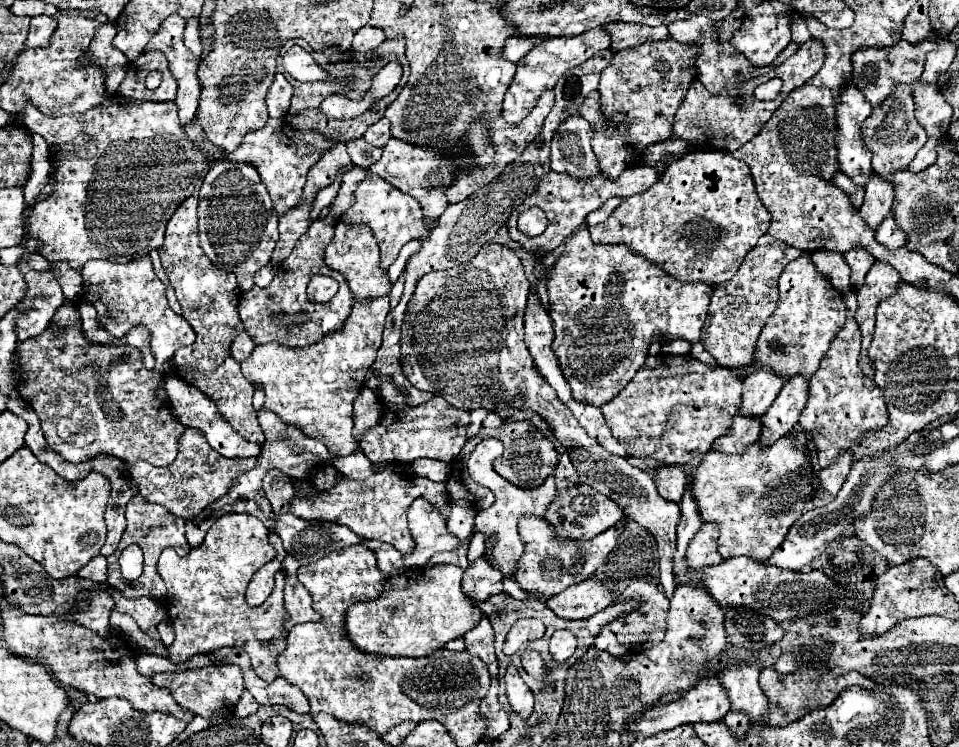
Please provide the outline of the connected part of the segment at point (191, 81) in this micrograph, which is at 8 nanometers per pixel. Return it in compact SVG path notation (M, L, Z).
M168 16L164 20L164 24L160 26L160 30L154 34L154 38L150 40L150 44L146 46L146 52L152 52L152 50L160 50L166 54L166 58L170 60L170 72L172 76L176 78L178 82L178 96L176 96L176 104L178 104L178 114L180 114L180 122L182 126L186 126L194 114L196 114L196 108L198 108L198 100L200 100L200 84L198 84L198 64L200 60L184 46L182 42L182 34L184 34L184 26L186 26L186 20L180 18L180 16Z

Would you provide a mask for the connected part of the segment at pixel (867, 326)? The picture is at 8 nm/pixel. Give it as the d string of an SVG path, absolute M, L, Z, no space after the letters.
M874 262L874 266L870 268L864 286L858 290L858 310L856 310L856 324L862 330L862 354L860 354L860 366L866 374L874 374L874 364L868 356L868 346L872 342L872 334L874 334L874 316L876 316L876 306L882 298L892 296L898 286L900 286L902 278L898 276L898 272L894 272L894 268L890 268L884 262Z

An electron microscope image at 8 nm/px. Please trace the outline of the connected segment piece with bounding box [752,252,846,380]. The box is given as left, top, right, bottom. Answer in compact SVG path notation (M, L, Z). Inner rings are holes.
M804 252L798 260L790 262L780 276L778 308L772 312L758 336L752 368L766 366L784 380L790 380L798 374L808 380L818 370L826 348L830 348L844 320L846 308L842 304L842 294L832 288L832 284L822 274L816 272L814 264L810 264L810 254ZM774 338L786 338L786 344L782 344L782 352L774 352L772 348L768 348Z

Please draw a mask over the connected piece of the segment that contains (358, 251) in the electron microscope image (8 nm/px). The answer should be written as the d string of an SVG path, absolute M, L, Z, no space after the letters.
M338 222L334 238L330 240L330 244L324 250L324 262L328 268L340 272L348 280L350 290L356 300L374 300L374 298L386 296L392 288L388 276L380 270L378 244L376 244L374 236L370 236L370 230L366 230L366 228L346 228L346 224Z

